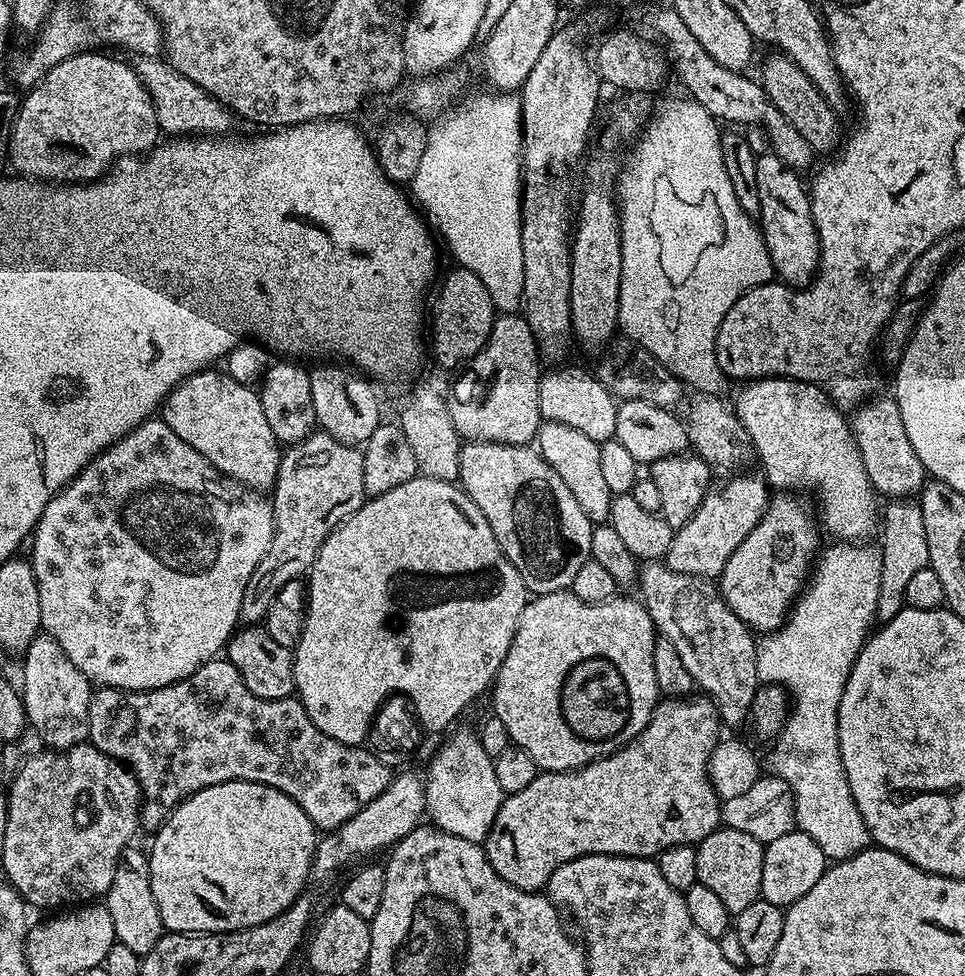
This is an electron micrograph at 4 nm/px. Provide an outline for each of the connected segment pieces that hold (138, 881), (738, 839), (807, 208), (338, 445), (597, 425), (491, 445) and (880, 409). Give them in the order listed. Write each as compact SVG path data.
M136 846L129 847L118 862L118 870L114 874L114 882L110 882L110 890L106 897L106 905L114 924L115 943L127 946L142 958L154 950L154 946L165 935L166 929L158 914L158 906L154 902L154 894L150 890L150 866L147 855L139 852Z
M721 826L714 829L702 843L695 845L695 850L698 854L698 883L714 890L714 894L718 894L720 901L726 905L729 914L746 910L746 906L761 899L764 845L758 842L758 838L750 838L750 834L746 834L742 830Z
M768 150L757 155L758 195L762 202L758 227L764 235L766 250L772 259L772 271L789 288L807 288L820 270L820 235L812 217L812 197L800 181L801 173L786 166L782 158Z
M315 431L302 442L291 445L281 455L276 482L270 492L272 505L272 521L274 534L262 562L250 574L250 582L246 582L246 594L242 594L240 619L245 625L256 626L263 621L270 610L270 602L286 586L286 582L303 577L312 563L316 561L322 542L326 542L329 532L332 532L350 514L354 514L365 502L364 483L362 482L362 451L351 444L343 444L330 434Z
M564 366L553 367L556 368L553 372L545 371L541 375L540 385L538 386L538 410L541 417L545 421L557 420L559 424L572 426L574 430L582 430L582 434L601 442L613 439L618 426L618 401L616 397L610 394L610 390L606 390L604 383L589 369L587 372L584 368L560 367Z
M464 442L460 445L461 468L458 483L464 492L482 510L486 522L490 522L490 530L494 530L494 538L498 538L498 546L506 554L506 558L522 574L522 582L532 594L550 594L571 589L578 570L591 554L591 534L593 523L586 514L582 514L582 506L578 506L574 494L554 474L552 467L541 458L535 447L522 444L495 444L494 442Z
M891 395L879 396L865 400L851 413L852 437L860 447L862 462L866 466L866 474L872 487L881 497L915 497L926 483L924 467L918 454L914 454L914 446L910 446L906 426L902 423L902 410L898 410L898 402Z

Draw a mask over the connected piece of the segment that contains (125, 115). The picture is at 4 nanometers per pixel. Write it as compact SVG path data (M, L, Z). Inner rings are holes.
M89 50L58 62L21 99L20 112L8 139L8 160L19 175L62 184L87 184L99 180L122 156L147 154L161 139L158 114L135 67L124 60Z

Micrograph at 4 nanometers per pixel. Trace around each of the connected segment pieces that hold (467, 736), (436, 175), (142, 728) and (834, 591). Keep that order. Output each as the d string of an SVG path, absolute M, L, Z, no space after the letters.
M453 731L448 741L440 748L440 753L432 760L428 768L428 776L424 780L424 806L427 815L432 816L431 823L450 834L458 834L458 838L466 838L470 842L480 844L488 839L494 826L494 818L498 818L500 804L505 798L505 792L498 786L498 774L494 774L493 757L482 750L477 733Z
M492 94L496 96L468 96L465 98L464 101L461 102L460 105L457 103L455 106L449 107L447 111L443 113L439 117L440 124L431 125L429 134L428 134L428 141L426 142L426 150L422 150L422 162L418 162L418 170L417 173L414 174L412 180L410 181L410 192L411 195L414 197L415 203L418 205L419 211L422 213L425 221L435 231L438 233L440 231L439 239L442 241L444 239L444 244L446 247L452 251L452 256L456 259L455 263L459 265L459 267L465 268L466 270L470 270L474 274L478 274L478 278L482 278L482 286L486 286L486 290L490 290L490 298L494 302L494 306L497 310L501 313L506 312L516 312L517 309L521 307L522 304L522 297L524 295L524 267L522 266L522 230L520 229L520 203L522 201L522 137L520 135L520 98L519 95L516 94Z
M217 658L206 662L202 666L198 666L198 670L194 670L194 674L190 674L182 682L174 682L170 686L162 686L149 692L123 692L120 688L97 687L90 698L88 740L98 750L102 750L110 758L119 760L135 774L136 780L140 784L142 797L140 823L145 829L148 827L149 830L159 828L183 800L190 798L198 790L202 790L206 786L218 786L222 782L234 782L235 780L258 782L282 790L282 794L294 798L294 802L298 802L298 806L302 806L302 810L306 810L306 814L314 827L318 830L331 830L342 826L342 822L354 818L354 814L358 814L358 810L362 810L362 806L374 802L374 798L378 798L378 794L382 794L382 790L388 788L394 775L393 769L388 769L374 753L367 752L367 747L343 744L326 734L322 734L322 730L318 730L318 726L314 726L314 722L310 722L310 718L306 714L306 710L300 705L299 699L287 696L281 700L263 700L250 694L250 690L246 690L246 682L242 682L242 674L238 674L238 670L234 670L234 666L226 658Z
M836 542L833 545L833 548L825 547L824 557L822 552L815 561L810 579L788 613L784 625L775 632L767 633L757 643L756 678L760 684L779 684L790 697L790 715L775 741L777 744L772 752L771 771L783 778L792 790L796 828L810 834L810 838L822 846L825 857L835 862L858 854L870 844L868 827L866 822L862 822L862 814L858 814L858 802L854 802L854 794L850 794L850 782L842 766L838 706L842 702L850 670L870 635L872 620L877 619L876 607L882 586L882 554L872 542Z

